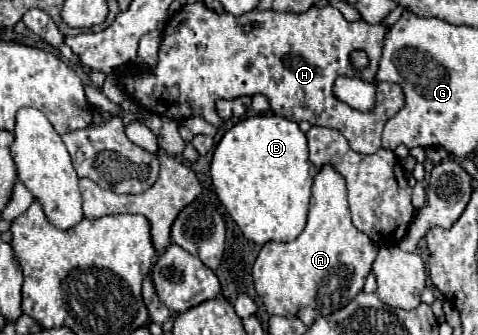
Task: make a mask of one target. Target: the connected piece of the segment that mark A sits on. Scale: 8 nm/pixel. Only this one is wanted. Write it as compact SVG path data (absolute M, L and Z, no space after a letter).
M326 166L314 178L308 224L302 234L292 242L268 242L262 246L252 268L254 288L270 316L296 318L308 306L328 316L342 310L362 292L376 252L374 242L350 222L346 182Z

